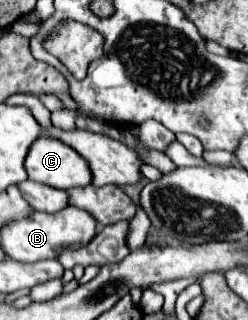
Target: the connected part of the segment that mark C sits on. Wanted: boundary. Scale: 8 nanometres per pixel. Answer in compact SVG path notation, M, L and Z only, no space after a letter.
M41 135L29 149L25 169L29 179L55 189L73 189L91 183L89 165L63 141Z

